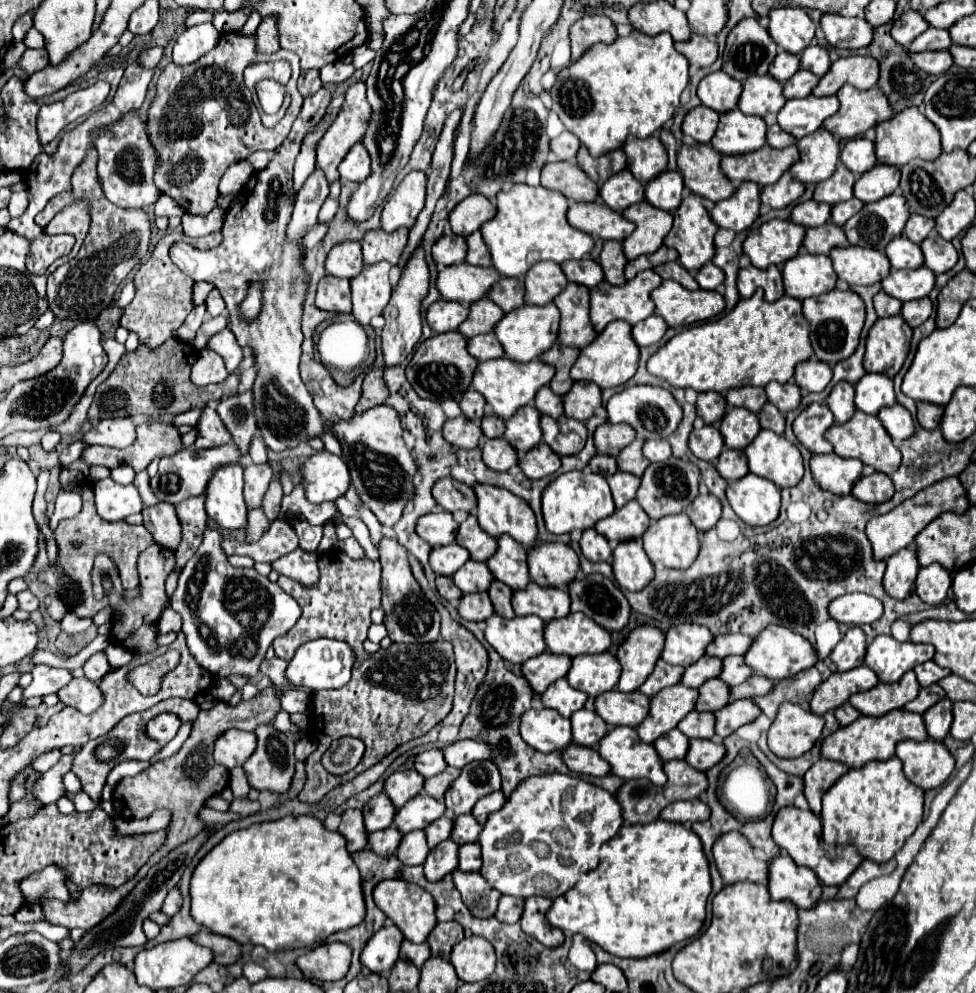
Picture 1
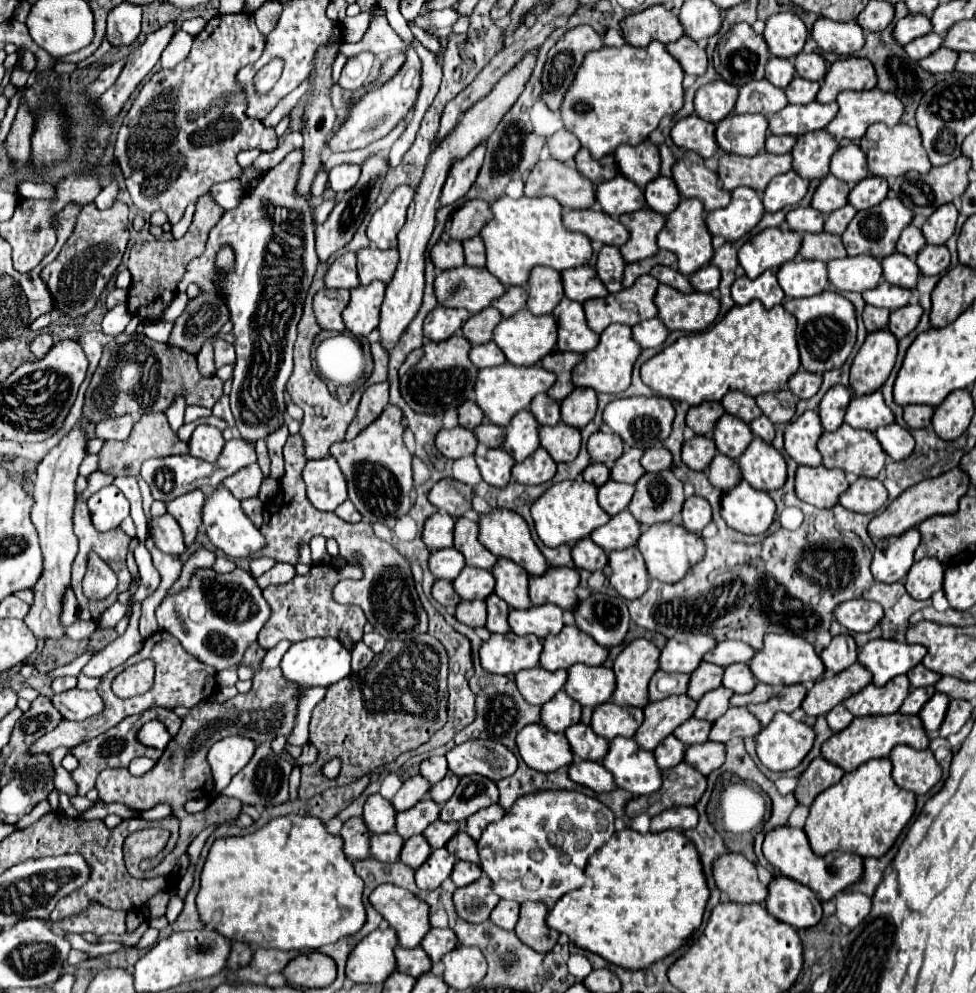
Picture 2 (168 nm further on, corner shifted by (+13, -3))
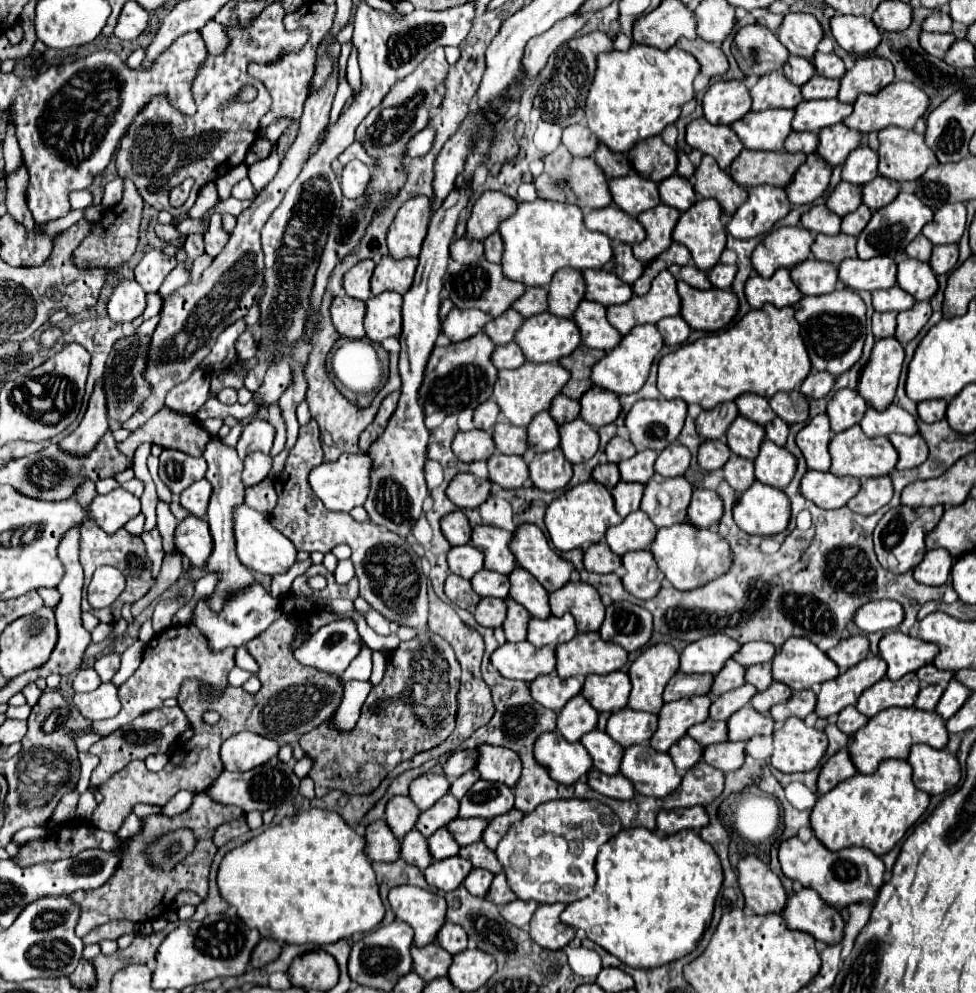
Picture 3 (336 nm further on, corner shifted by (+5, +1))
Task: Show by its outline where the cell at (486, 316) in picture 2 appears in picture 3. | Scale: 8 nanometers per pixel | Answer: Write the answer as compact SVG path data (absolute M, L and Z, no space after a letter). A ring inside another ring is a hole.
M509 309L505 315L487 323L487 327L483 331L491 337L491 341L495 345L507 345L515 339L515 333L523 325L523 321L525 321L525 317L521 313L517 313L515 309Z

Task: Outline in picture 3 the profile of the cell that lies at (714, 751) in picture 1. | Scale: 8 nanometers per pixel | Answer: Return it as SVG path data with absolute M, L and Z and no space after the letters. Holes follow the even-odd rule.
M717 743L717 745L709 745L703 751L703 759L705 763L719 767L721 771L729 773L729 771L737 771L743 761L745 761L745 743Z

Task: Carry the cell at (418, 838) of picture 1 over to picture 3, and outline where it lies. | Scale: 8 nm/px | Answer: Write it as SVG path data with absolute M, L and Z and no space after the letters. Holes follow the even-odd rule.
M443 827L435 835L429 837L429 849L433 859L447 859L459 853L459 843L453 839L453 835Z

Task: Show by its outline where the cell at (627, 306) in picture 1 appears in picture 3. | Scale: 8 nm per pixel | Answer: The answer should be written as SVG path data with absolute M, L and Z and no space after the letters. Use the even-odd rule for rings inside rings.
M661 271L653 279L647 295L633 295L631 303L607 307L607 319L621 335L627 335L635 325L657 323L663 317L679 315L679 309L681 301L677 295L677 281L669 271Z

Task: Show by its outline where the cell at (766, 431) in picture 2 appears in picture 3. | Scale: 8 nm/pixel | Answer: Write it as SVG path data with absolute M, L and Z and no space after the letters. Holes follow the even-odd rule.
M775 417L771 423L765 425L765 433L767 433L769 441L773 441L779 447L783 447L785 441L787 441L787 435L789 435L789 425L783 419Z

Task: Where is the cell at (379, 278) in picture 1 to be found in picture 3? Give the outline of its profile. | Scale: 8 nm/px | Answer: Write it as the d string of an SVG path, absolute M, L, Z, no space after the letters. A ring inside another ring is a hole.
M385 291L367 301L365 331L371 341L381 343L387 337L401 335L401 303L401 295L395 295L393 291Z

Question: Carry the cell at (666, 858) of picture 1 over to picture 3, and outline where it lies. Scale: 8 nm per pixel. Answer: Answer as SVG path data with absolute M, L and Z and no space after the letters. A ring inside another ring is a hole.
M641 827L639 829L623 829L619 835L615 835L613 839L609 839L601 847L601 851L597 855L597 867L595 869L597 869L597 875L599 875L595 891L585 899L579 899L579 901L567 905L561 919L563 919L563 923L567 923L567 925L571 925L575 929L583 929L591 941L599 943L605 951L609 951L611 955L621 959L625 965L643 967L643 969L653 969L653 967L671 963L671 961L675 961L679 957L689 955L697 947L699 939L710 925L715 909L715 899L717 899L717 893L721 889L721 883L723 883L723 869L721 869L719 857L715 855L715 849L709 843L705 843L695 831L679 831L675 835L663 835L659 831L649 831L649 829L641 829Z

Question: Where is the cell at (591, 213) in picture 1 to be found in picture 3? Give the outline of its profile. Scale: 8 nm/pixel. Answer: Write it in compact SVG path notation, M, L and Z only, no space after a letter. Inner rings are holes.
M609 205L603 209L595 209L585 215L585 227L591 231L605 233L613 241L623 241L623 243L641 243L645 239L645 229L643 225L627 215L625 211L619 211L619 207Z

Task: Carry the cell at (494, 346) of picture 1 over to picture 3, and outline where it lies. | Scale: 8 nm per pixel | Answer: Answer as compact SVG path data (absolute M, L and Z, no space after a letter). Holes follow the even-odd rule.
M509 343L495 349L493 363L497 369L517 369L525 363L525 355L517 343Z

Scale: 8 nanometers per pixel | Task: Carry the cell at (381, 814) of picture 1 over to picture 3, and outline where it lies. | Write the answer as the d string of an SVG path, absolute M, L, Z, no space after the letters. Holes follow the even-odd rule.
M393 797L389 803L387 803L387 809L385 809L385 821L387 825L391 827L393 835L397 839L403 839L403 835L407 835L415 823L417 823L417 817L419 817L419 809L417 805L409 799L409 797Z

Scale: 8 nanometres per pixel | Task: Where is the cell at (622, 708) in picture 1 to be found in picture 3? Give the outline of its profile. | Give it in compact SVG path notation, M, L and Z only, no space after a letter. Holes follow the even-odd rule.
M629 707L613 713L607 721L607 733L621 747L631 747L649 741L655 729L657 729L657 715L647 715L643 711L633 711Z

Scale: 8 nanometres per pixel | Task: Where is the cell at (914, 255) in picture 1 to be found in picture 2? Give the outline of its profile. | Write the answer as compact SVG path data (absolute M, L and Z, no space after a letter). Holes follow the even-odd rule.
M893 251L891 255L887 255L881 261L883 267L883 277L885 281L893 283L893 285L901 285L901 287L915 287L917 275L919 275L919 267L903 253Z

